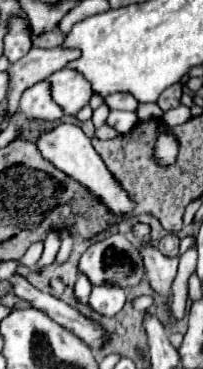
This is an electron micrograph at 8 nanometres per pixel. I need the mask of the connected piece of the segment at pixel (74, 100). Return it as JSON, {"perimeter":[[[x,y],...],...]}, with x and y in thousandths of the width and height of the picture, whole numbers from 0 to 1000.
{"perimeter":[[[300,187],[271,192],[222,214],[251,236],[261,274],[330,306],[369,312],[399,290],[419,290],[458,257],[438,225],[389,203],[389,192],[360,187]]]}

